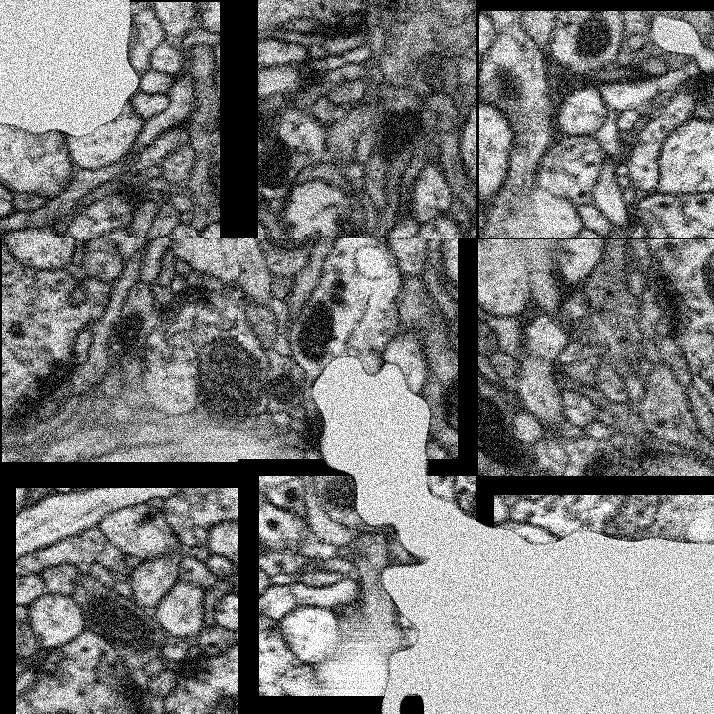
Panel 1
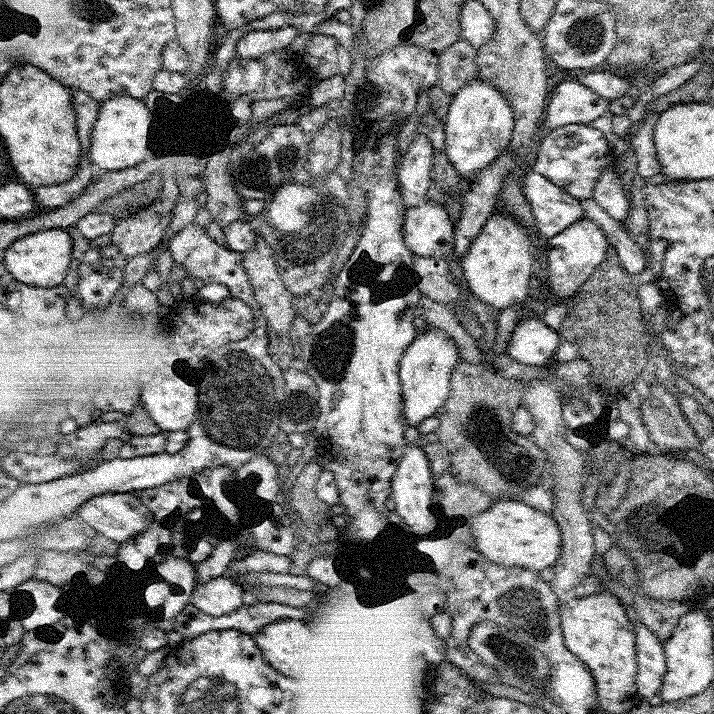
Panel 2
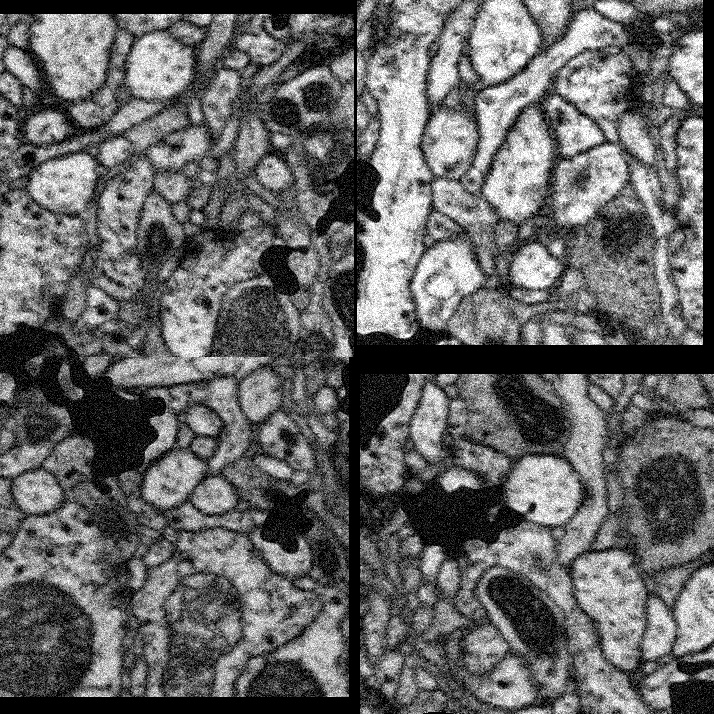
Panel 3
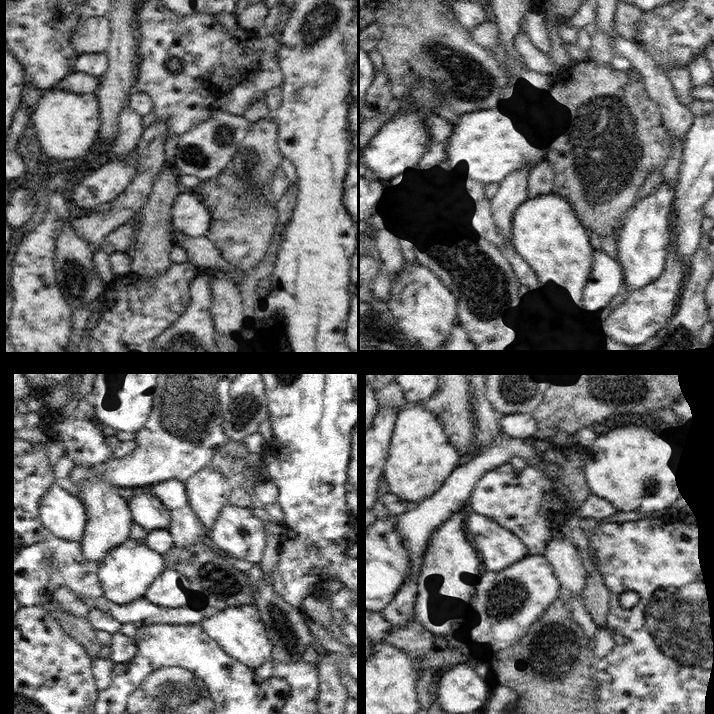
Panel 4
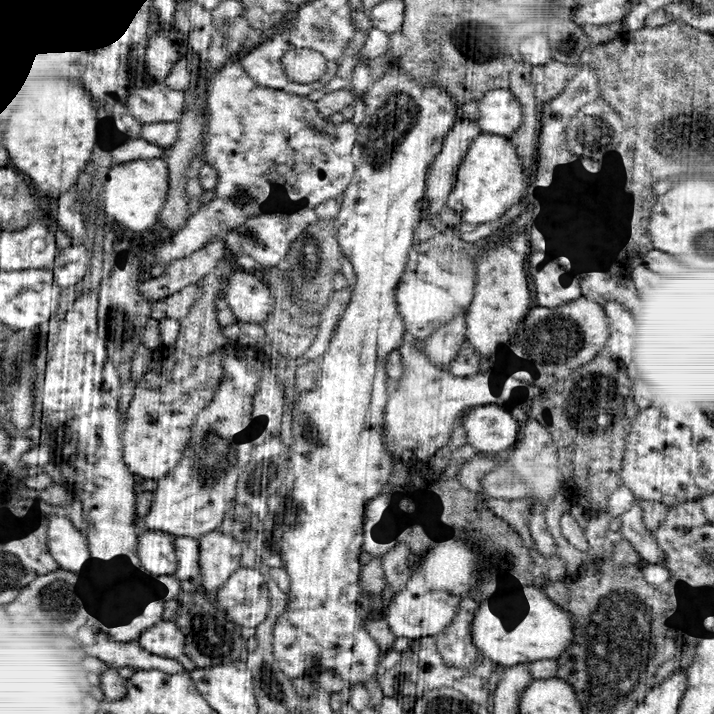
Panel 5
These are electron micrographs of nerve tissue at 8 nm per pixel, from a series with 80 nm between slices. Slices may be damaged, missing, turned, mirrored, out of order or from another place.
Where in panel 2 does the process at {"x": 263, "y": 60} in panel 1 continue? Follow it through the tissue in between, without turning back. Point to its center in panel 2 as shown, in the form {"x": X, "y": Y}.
{"x": 256, "y": 45}

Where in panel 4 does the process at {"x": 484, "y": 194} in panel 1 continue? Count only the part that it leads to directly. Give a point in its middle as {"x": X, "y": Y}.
{"x": 420, "y": 460}

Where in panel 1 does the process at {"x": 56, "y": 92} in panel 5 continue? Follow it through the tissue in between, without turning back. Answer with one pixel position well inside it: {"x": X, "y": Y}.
{"x": 25, "y": 148}

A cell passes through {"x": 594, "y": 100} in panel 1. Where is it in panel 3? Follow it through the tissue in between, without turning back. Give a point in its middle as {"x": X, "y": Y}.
{"x": 497, "y": 108}

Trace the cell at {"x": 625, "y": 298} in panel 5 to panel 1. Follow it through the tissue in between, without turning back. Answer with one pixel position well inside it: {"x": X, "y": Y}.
{"x": 571, "y": 171}

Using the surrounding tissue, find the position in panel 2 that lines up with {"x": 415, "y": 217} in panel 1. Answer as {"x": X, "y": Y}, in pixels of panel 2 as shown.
{"x": 396, "y": 217}

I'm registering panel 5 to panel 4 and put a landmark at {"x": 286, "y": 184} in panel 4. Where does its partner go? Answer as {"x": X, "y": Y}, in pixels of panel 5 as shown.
{"x": 343, "y": 277}

